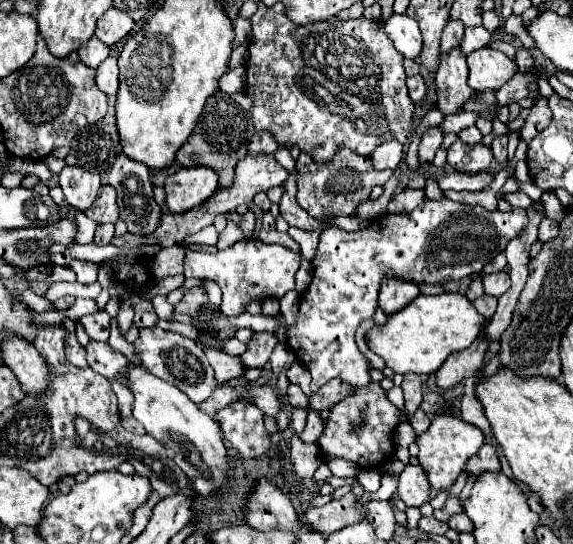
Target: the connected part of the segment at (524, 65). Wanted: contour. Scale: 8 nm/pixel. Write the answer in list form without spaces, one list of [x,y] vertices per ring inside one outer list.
[[[517,49],[517,67],[519,67],[519,73],[525,73],[529,71],[531,67],[535,67],[535,61],[531,57],[531,53],[527,49]]]

